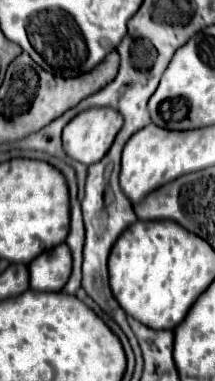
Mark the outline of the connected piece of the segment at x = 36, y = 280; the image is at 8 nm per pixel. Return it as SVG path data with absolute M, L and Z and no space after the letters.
M68 245L38 255L30 263L30 287L34 291L62 291L72 273L72 255Z

